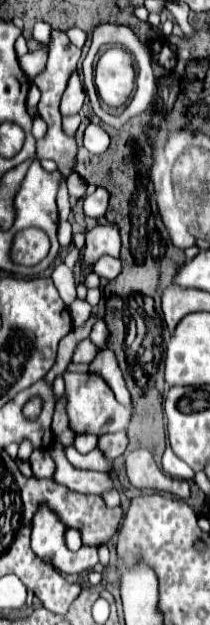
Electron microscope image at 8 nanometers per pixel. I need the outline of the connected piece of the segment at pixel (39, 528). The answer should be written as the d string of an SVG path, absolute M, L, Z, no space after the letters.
M41 507L33 519L31 531L31 547L33 551L49 561L53 567L67 574L79 574L89 571L97 565L97 549L81 547L77 553L71 553L65 547L65 527L59 517L53 517L49 507Z

